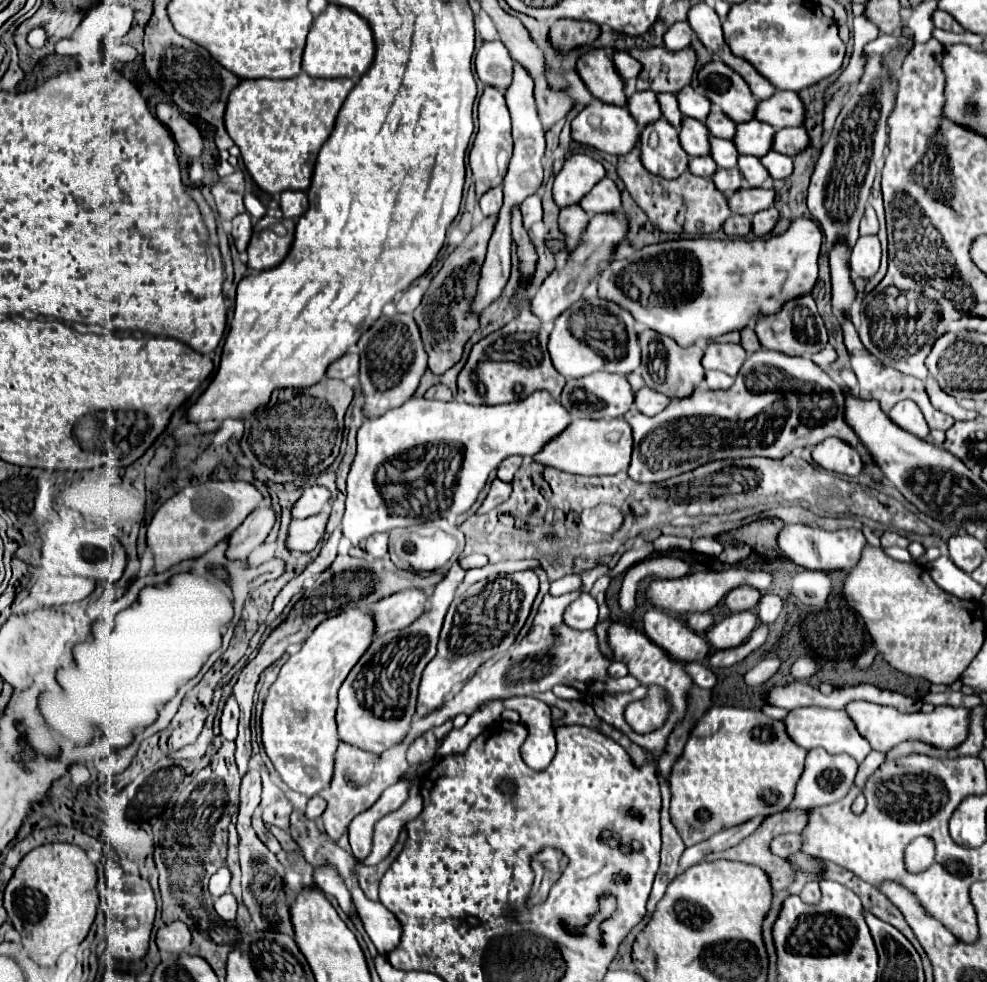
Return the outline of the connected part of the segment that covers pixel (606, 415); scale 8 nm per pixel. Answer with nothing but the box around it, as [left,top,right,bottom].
[559,372,635,420]

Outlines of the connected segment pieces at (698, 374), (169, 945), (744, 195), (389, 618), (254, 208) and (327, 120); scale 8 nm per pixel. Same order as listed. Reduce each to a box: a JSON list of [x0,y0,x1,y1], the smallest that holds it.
[[639,330,705,400],[157,920,191,954],[727,188,773,216],[369,590,425,636],[244,192,266,219],[225,72,351,192]]

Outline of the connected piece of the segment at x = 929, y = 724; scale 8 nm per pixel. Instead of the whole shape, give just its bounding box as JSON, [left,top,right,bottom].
[845,700,969,752]

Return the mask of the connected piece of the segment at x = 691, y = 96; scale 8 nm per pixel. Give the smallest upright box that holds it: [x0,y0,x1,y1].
[677,86,711,120]

